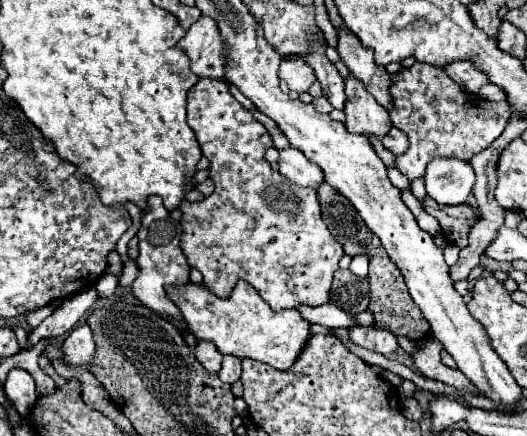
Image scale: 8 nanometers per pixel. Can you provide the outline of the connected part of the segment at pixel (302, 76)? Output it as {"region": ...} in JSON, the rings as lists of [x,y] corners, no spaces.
{"region":[[[298,55],[282,59],[278,77],[288,83],[290,91],[298,91],[298,93],[308,91],[310,85],[316,81],[312,67],[308,67],[306,63],[302,63],[302,57],[298,57]]]}

